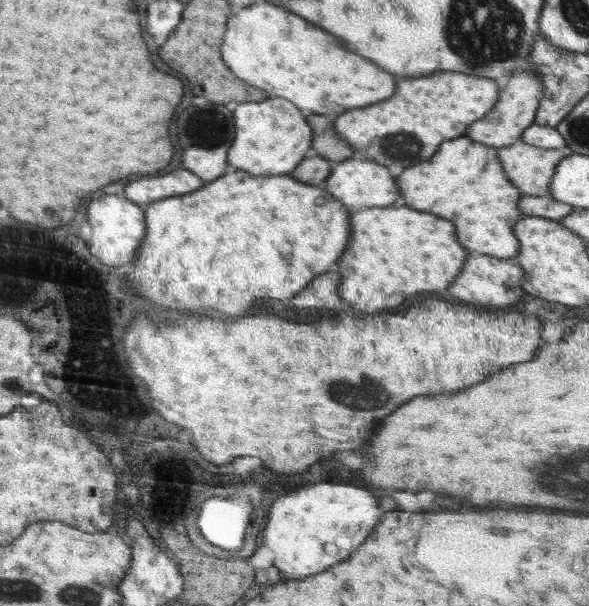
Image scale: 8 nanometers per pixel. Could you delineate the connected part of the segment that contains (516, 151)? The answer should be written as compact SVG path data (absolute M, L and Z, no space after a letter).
M522 140L497 150L506 177L528 196L548 195L556 166L572 153L568 146L547 149Z

